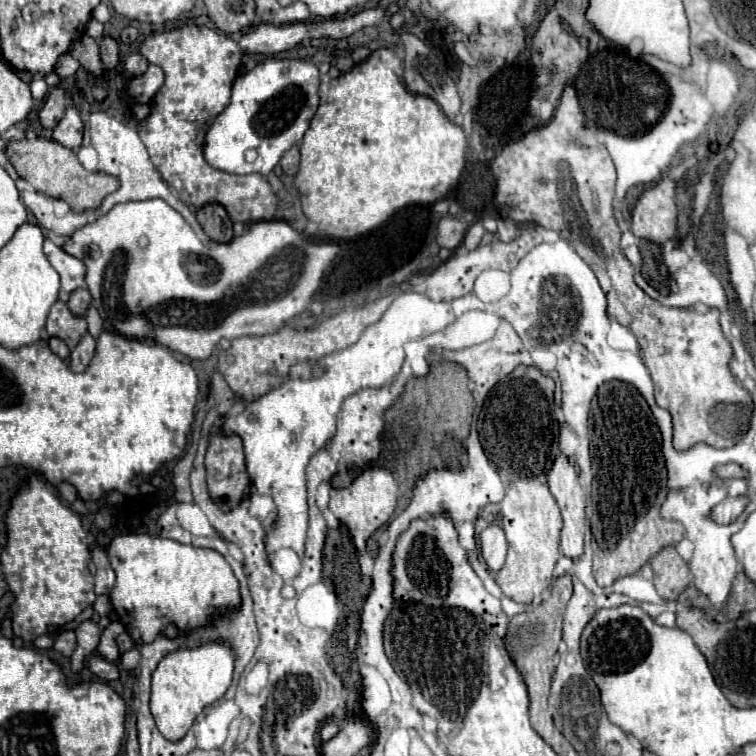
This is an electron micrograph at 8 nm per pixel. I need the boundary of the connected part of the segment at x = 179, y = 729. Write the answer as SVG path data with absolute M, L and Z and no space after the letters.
M213 640L199 648L179 648L163 656L151 678L150 711L159 732L167 740L181 740L203 708L227 692L233 680L235 660L235 650L223 640Z

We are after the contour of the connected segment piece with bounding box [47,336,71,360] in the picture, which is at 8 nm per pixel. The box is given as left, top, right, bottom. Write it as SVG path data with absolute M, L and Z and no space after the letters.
M51 336L51 338L47 338L47 344L49 344L51 352L53 352L53 354L57 354L59 358L63 358L63 360L67 360L67 358L69 358L71 350L67 348L67 344L65 344L61 338L55 338L55 336Z

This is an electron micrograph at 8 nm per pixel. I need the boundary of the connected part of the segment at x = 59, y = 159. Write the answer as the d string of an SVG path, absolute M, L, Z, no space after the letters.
M35 138L35 140L13 140L7 144L5 154L9 158L9 162L13 164L13 168L17 170L17 174L27 180L35 190L53 196L53 198L61 198L65 200L73 212L83 212L89 208L97 208L103 198L111 192L115 192L119 188L117 178L103 174L103 172L89 172L81 166L81 162L77 160L75 152L57 144L55 140L47 140L47 138Z

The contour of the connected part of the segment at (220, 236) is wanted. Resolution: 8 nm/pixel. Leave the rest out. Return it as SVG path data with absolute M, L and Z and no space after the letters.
M209 204L195 212L201 228L213 242L231 242L233 240L233 224L219 204Z

